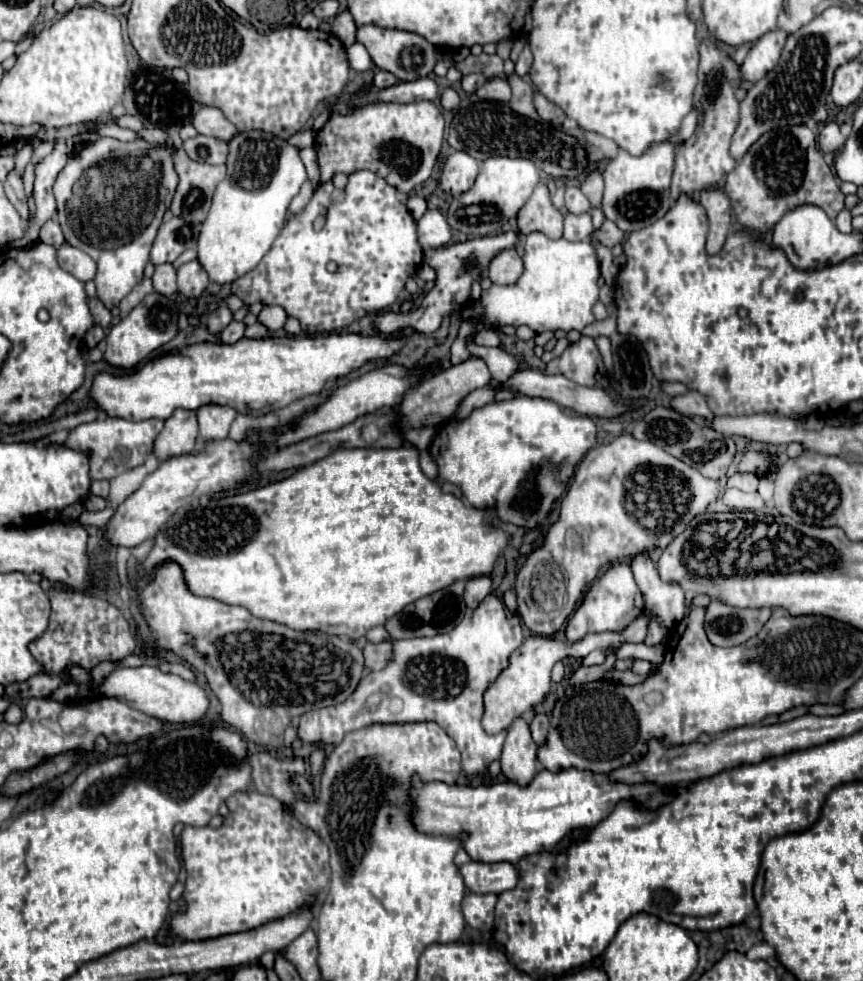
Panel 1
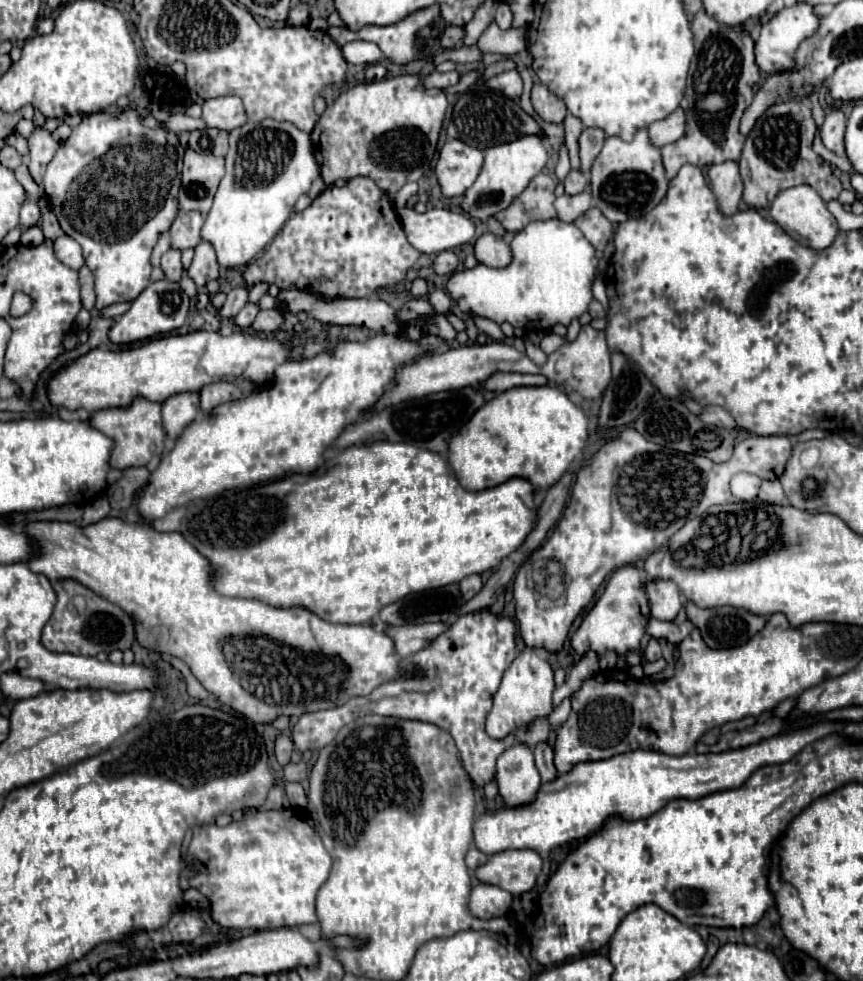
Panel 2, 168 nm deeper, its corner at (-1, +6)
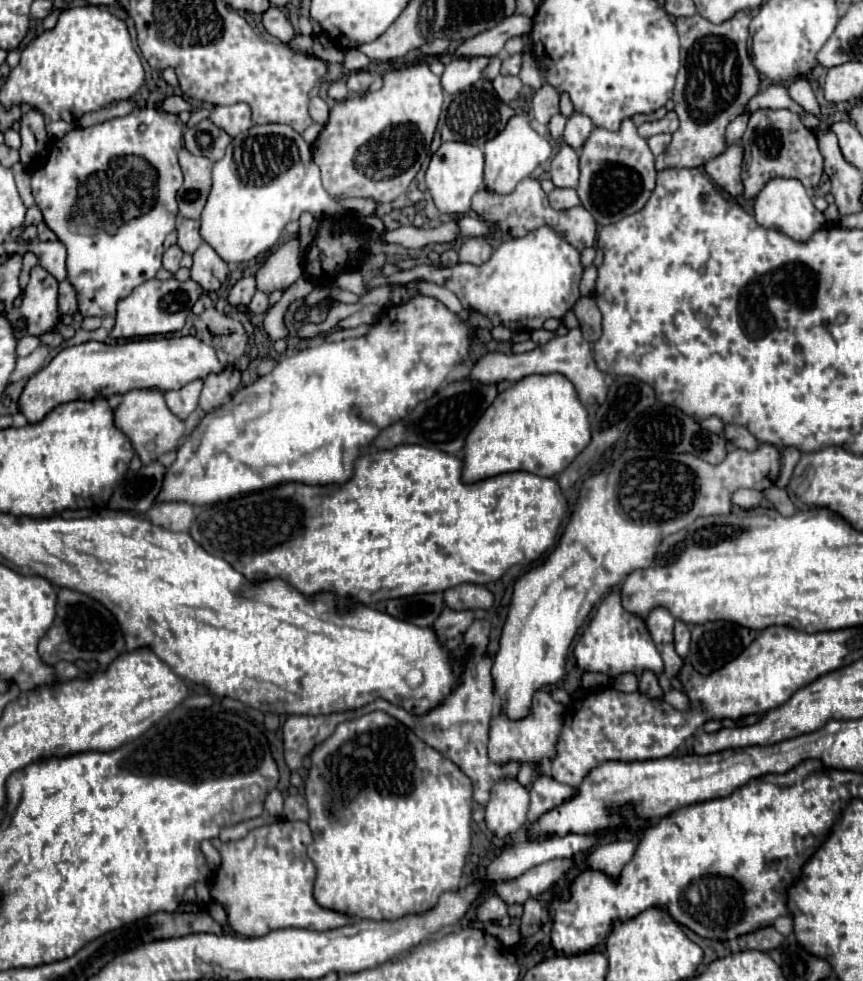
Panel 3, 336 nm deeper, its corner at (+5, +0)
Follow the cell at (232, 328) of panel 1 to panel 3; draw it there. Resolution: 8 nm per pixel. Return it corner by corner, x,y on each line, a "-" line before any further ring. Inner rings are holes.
257,291
253,301
249,303
249,309
251,309
251,315
263,315
269,309
269,295
263,291

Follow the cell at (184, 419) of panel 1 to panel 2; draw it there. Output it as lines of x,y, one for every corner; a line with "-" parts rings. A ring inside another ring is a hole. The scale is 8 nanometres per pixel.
199,393
173,395
163,403
163,429
169,439
179,437
195,417
199,417

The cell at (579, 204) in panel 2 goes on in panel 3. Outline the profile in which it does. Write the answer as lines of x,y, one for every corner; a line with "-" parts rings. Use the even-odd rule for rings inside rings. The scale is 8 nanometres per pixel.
555,187
549,193
549,203
553,209
569,209
569,207
579,205
579,197
575,189
557,189

